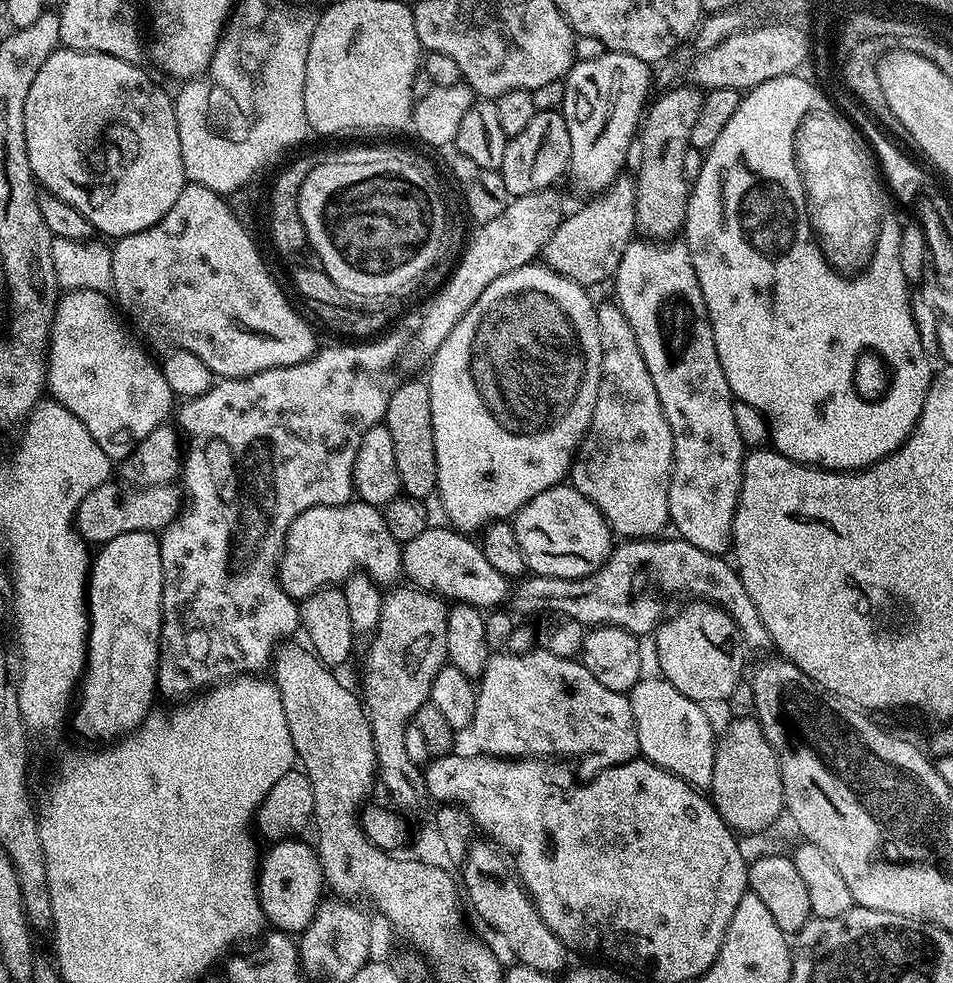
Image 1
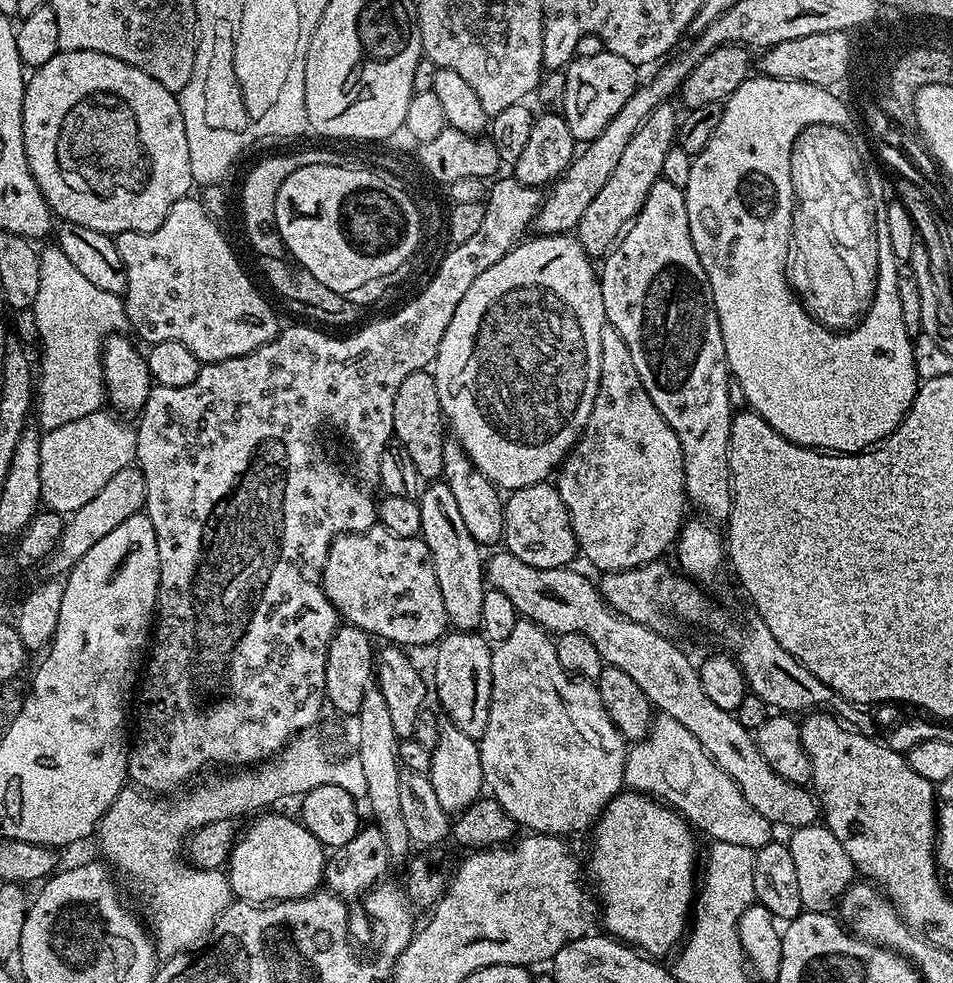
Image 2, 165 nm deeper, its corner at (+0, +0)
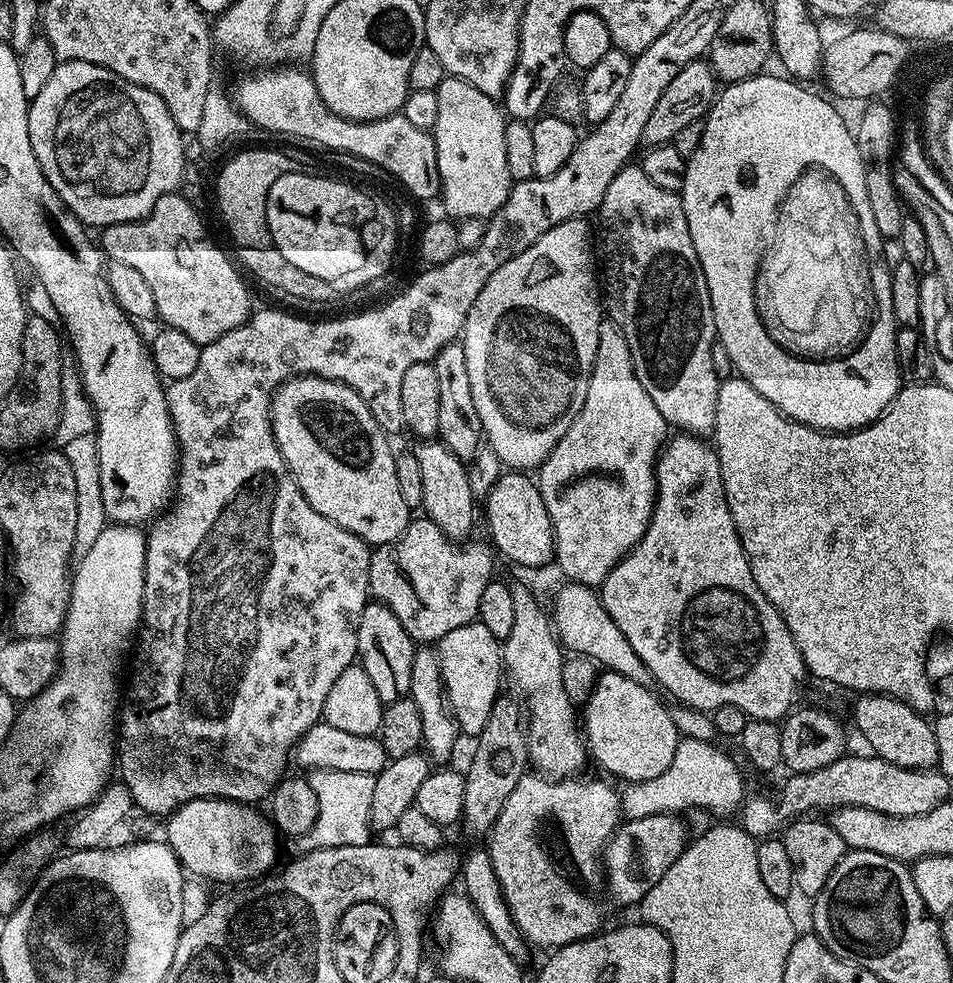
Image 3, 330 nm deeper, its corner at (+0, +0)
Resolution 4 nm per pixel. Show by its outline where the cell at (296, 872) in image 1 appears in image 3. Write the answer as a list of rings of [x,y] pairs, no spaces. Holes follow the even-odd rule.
[[[191,800],[176,809],[167,817],[168,836],[166,842],[180,860],[185,873],[205,876],[208,880],[217,880],[224,886],[240,886],[245,882],[255,882],[271,873],[276,864],[276,839],[278,833],[267,815],[259,816],[255,807],[240,804],[236,800]]]

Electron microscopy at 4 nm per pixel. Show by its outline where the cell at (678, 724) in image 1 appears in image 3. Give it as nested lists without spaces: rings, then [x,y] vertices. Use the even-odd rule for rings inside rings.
[[[681,738],[674,750],[670,766],[658,778],[638,780],[623,789],[620,807],[627,819],[646,818],[650,814],[684,814],[687,808],[701,808],[704,812],[735,813],[746,799],[740,768],[715,743],[706,740]]]

